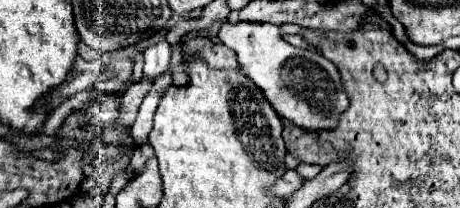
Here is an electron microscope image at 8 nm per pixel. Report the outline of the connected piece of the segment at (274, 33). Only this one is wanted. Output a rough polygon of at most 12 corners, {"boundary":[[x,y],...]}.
{"boundary":[[224,23],[218,39],[280,117],[334,129],[348,97],[332,61],[280,27]]}

